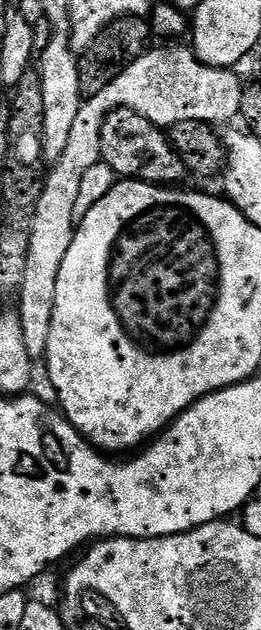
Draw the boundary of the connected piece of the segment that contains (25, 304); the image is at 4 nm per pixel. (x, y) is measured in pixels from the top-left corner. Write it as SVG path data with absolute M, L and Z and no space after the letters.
M157 45L146 50L131 64L126 67L107 89L99 89L99 93L88 96L79 109L79 117L75 117L75 125L71 125L71 137L67 140L67 149L63 149L63 157L48 168L43 179L39 206L35 208L35 221L31 225L31 249L27 253L27 273L23 273L23 285L19 292L21 307L19 314L23 325L23 341L27 344L27 353L37 361L44 356L47 341L51 337L51 317L55 313L55 281L59 281L59 269L63 269L63 257L67 257L67 249L71 249L71 241L75 226L72 223L75 197L79 194L79 185L82 184L83 173L87 172L96 163L102 162L100 153L100 133L103 130L104 119L113 110L120 107L134 110L142 114L147 121L160 129L174 127L183 121L199 121L210 125L225 123L228 119L237 119L241 113L241 92L243 82L233 69L212 67L197 59L196 53L188 46Z

